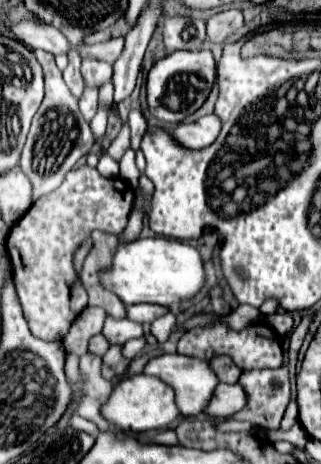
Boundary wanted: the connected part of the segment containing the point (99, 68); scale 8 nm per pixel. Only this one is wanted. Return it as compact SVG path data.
M84 58L82 76L88 86L102 86L106 80L112 78L112 62L98 60L98 58Z

